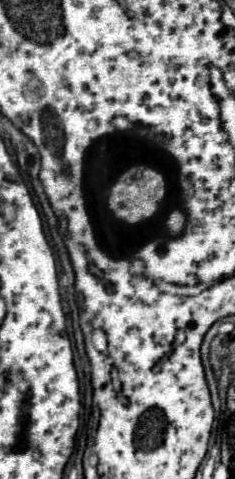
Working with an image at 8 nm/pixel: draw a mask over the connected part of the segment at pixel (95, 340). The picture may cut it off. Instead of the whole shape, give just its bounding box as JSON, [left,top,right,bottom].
[91,328,107,354]

